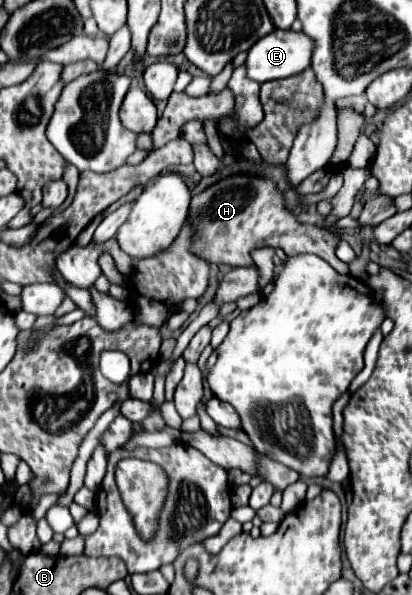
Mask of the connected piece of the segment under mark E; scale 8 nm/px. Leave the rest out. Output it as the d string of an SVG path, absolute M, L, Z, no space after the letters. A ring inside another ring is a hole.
M272 30L264 38L260 38L248 52L248 78L256 82L270 82L270 80L280 80L288 78L294 74L300 74L302 70L310 68L310 54L314 52L314 40L302 32L294 30Z

